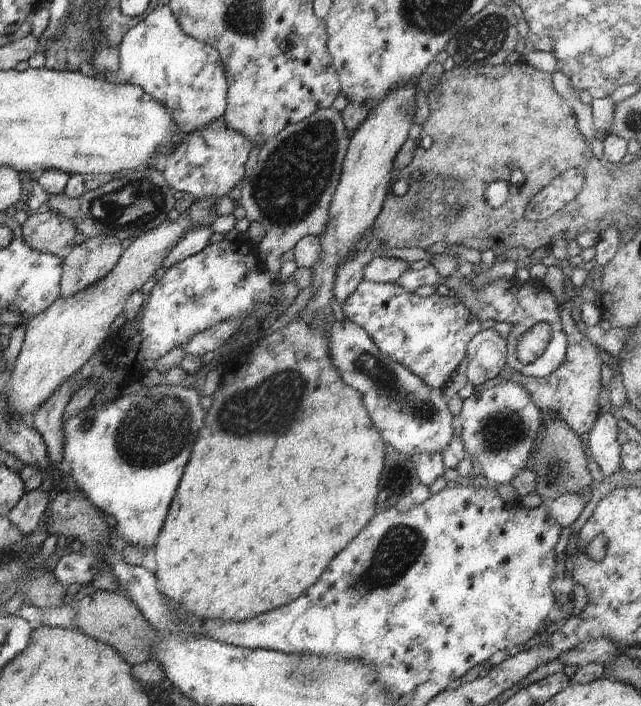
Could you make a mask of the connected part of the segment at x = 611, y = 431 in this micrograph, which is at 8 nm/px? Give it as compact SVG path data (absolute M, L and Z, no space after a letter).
M611 413L598 414L588 432L588 453L594 458L605 477L621 470L620 444L617 442L617 419Z

